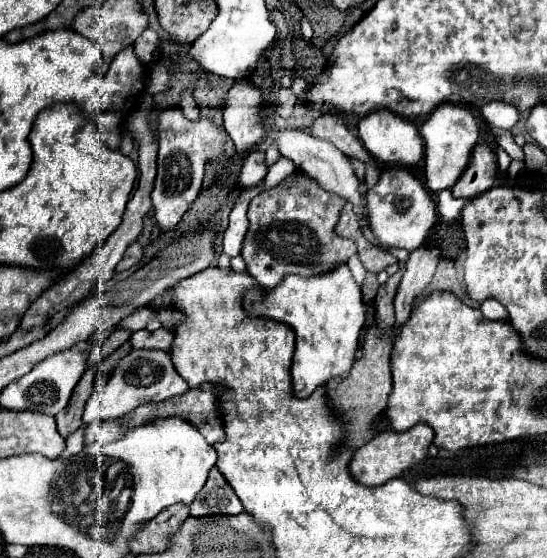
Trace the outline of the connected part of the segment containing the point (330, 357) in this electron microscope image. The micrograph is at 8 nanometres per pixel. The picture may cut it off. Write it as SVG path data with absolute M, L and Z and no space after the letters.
M346 263L322 275L286 275L272 289L248 289L244 293L244 311L250 319L264 317L294 329L296 351L292 361L292 387L296 397L308 397L332 377L344 377L350 371L364 327L364 305L360 285L354 281Z

